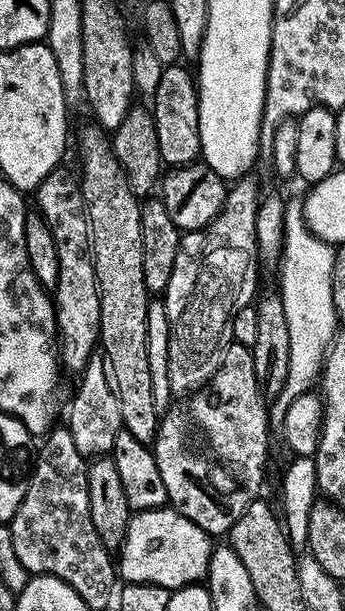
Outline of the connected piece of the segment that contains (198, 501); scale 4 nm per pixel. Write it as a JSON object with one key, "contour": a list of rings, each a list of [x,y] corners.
{"contour":[[[234,342],[232,346],[229,346],[225,352],[225,359],[222,360],[221,367],[215,372],[213,378],[204,388],[196,393],[189,394],[184,402],[185,406],[173,404],[170,405],[168,410],[164,411],[151,449],[155,460],[159,464],[159,472],[163,476],[163,485],[167,487],[169,506],[178,510],[183,516],[187,516],[187,520],[191,520],[199,528],[203,528],[206,534],[225,536],[228,535],[229,529],[235,524],[235,520],[239,520],[239,516],[243,516],[243,512],[247,512],[250,504],[258,501],[260,494],[257,493],[260,492],[261,485],[265,482],[265,461],[269,458],[269,410],[265,407],[267,399],[262,393],[261,381],[256,378],[250,347],[243,342]]]}

